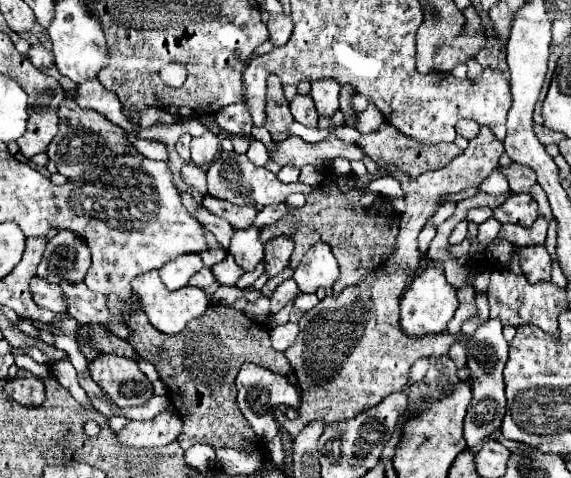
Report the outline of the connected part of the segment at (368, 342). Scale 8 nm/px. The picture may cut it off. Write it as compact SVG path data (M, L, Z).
M481 128L465 152L439 170L425 172L415 180L405 180L401 172L389 170L389 174L401 182L407 204L407 212L401 216L397 248L393 256L383 268L369 274L365 284L349 286L337 298L325 296L315 308L305 312L299 320L297 342L285 350L301 388L299 418L285 422L285 430L291 434L291 438L295 438L313 420L325 420L325 424L333 424L377 406L389 394L401 392L405 388L407 372L419 358L439 358L449 352L455 340L451 334L429 334L415 338L401 330L399 296L409 284L409 276L419 272L421 252L417 236L425 222L437 212L445 196L479 186L499 166L501 154L503 142L499 142L489 128Z

